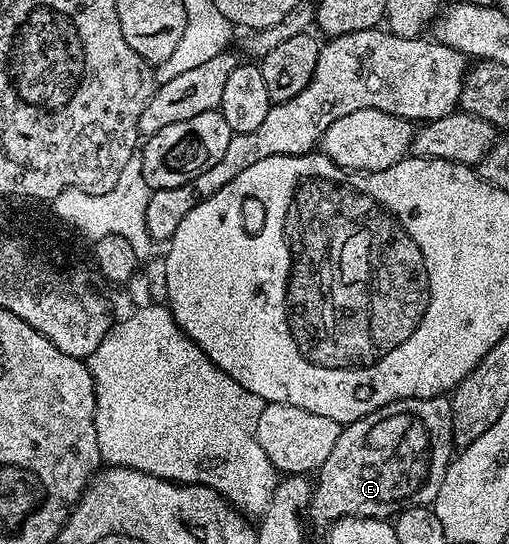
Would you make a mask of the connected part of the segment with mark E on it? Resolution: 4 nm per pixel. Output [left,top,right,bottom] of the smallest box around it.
[309,396,454,522]

